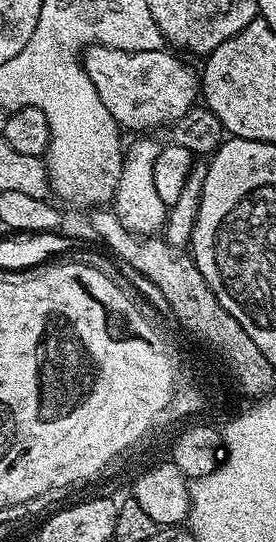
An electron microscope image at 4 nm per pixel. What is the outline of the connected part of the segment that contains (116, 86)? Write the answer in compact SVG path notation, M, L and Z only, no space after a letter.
M92 45L83 52L82 66L102 105L110 109L110 115L121 128L134 133L152 133L155 127L167 128L197 106L202 83L179 59L179 54L163 51L123 51L113 47Z

